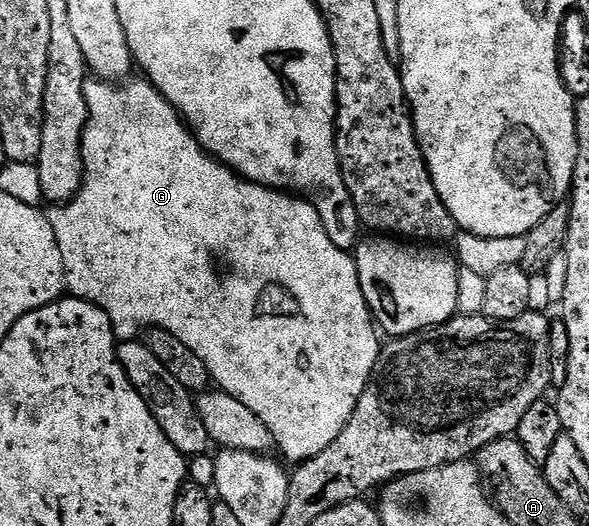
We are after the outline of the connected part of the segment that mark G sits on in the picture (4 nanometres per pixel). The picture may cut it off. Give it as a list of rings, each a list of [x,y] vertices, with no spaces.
[[[89,79],[85,83],[87,126],[83,132],[83,185],[80,186],[77,195],[72,201],[68,201],[66,204],[56,204],[54,207],[46,210],[49,223],[53,227],[53,235],[57,235],[57,247],[61,247],[63,284],[66,292],[70,296],[79,297],[83,301],[88,301],[97,307],[101,307],[101,311],[105,311],[105,315],[109,315],[109,323],[113,327],[116,338],[120,342],[136,340],[140,336],[139,325],[143,325],[142,327],[164,329],[173,335],[177,335],[177,339],[181,339],[181,343],[185,343],[185,347],[189,347],[189,351],[193,351],[197,355],[197,359],[201,359],[201,363],[205,363],[205,367],[211,373],[212,382],[222,392],[233,395],[233,399],[245,403],[245,407],[249,407],[249,411],[253,411],[253,415],[257,415],[257,419],[261,419],[261,423],[272,433],[274,448],[276,450],[279,451],[280,449],[291,460],[291,463],[302,463],[313,459],[317,455],[321,455],[321,451],[325,451],[325,447],[329,443],[333,443],[337,439],[337,435],[341,435],[341,431],[347,426],[347,420],[353,415],[353,411],[359,402],[359,396],[365,391],[365,387],[371,378],[373,367],[379,358],[381,348],[381,340],[379,341],[380,334],[377,332],[377,326],[371,316],[371,308],[365,303],[365,295],[361,291],[361,283],[357,275],[354,256],[348,250],[337,247],[337,243],[333,243],[333,239],[329,239],[329,235],[325,231],[325,223],[321,223],[321,215],[315,210],[314,205],[310,201],[286,191],[270,189],[264,185],[246,181],[238,173],[233,172],[228,165],[223,165],[216,157],[211,156],[211,154],[201,148],[195,134],[183,124],[183,118],[180,117],[179,112],[154,89],[150,81],[146,79],[135,80],[127,79],[122,83],[116,83],[106,79]]]

